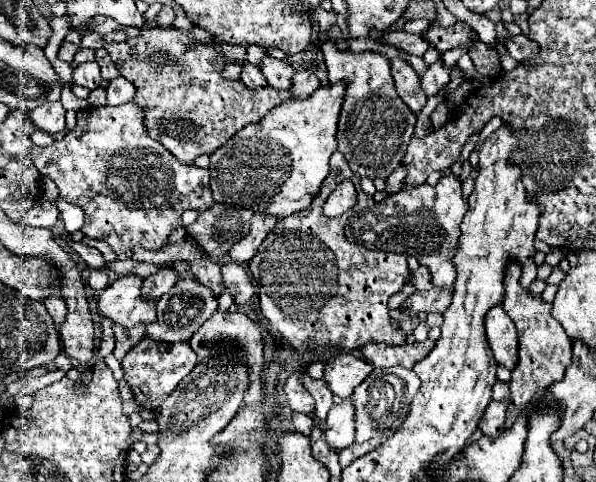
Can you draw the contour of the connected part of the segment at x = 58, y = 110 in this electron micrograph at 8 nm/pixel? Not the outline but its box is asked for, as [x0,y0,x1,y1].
[28,102,66,134]

